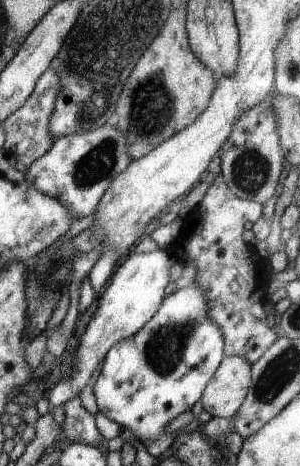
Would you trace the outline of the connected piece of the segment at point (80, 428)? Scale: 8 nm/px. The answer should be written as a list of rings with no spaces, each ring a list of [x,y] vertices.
[[[79,396],[69,403],[62,405],[65,411],[65,420],[61,423],[59,438],[52,444],[57,450],[63,450],[70,443],[85,443],[85,445],[106,445],[105,440],[95,426],[95,415],[89,413]]]

